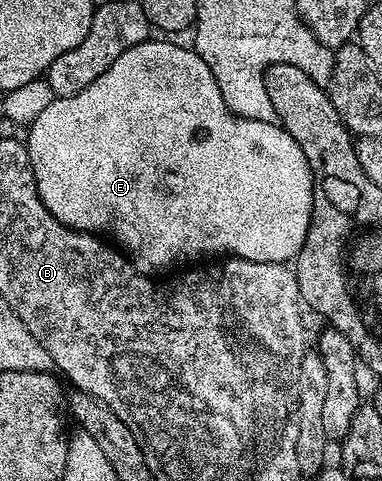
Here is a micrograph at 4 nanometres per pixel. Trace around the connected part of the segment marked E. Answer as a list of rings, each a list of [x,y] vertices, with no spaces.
[[[151,41],[138,44],[122,52],[122,56],[118,56],[118,60],[114,60],[114,64],[110,64],[110,68],[106,68],[106,72],[102,72],[102,76],[98,76],[90,88],[82,88],[82,92],[69,98],[55,97],[27,129],[26,145],[34,180],[40,199],[48,211],[72,230],[82,230],[97,236],[107,235],[139,274],[160,276],[163,275],[160,274],[163,270],[170,269],[175,262],[180,262],[183,258],[196,258],[199,254],[220,254],[219,256],[245,258],[255,262],[287,263],[300,253],[306,240],[312,219],[312,173],[302,148],[298,148],[296,141],[276,122],[239,118],[233,114],[226,100],[222,100],[222,92],[218,92],[218,80],[214,80],[214,72],[210,72],[206,60],[202,60],[195,49],[187,50],[173,44]]]

